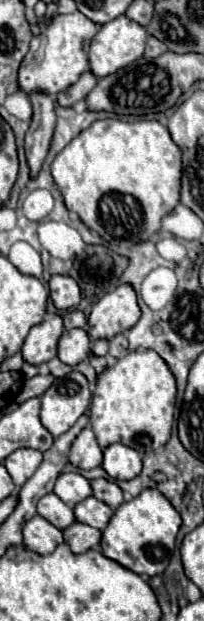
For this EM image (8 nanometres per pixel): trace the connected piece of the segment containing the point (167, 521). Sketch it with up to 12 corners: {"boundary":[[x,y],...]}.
{"boundary":[[155,488],[123,502],[103,530],[107,558],[161,574],[181,516]]}

